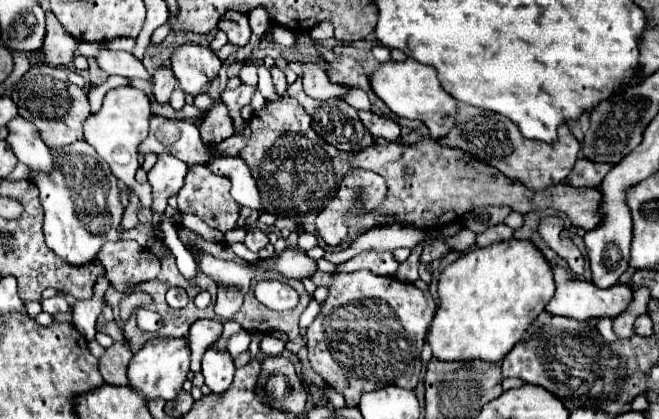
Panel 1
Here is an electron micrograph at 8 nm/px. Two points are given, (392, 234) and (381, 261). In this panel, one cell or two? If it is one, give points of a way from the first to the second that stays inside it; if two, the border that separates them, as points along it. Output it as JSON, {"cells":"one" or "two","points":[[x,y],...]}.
{"cells":"two","points":[[337,265],[349,259],[352,259],[353,257],[362,253],[363,251],[392,252]]}

